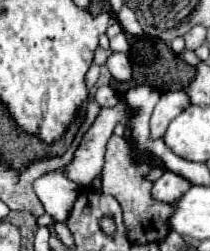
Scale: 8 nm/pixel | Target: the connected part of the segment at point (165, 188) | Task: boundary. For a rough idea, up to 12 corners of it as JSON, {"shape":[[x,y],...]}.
{"shape":[[170,170],[154,182],[152,196],[162,202],[178,202],[190,180]]}

